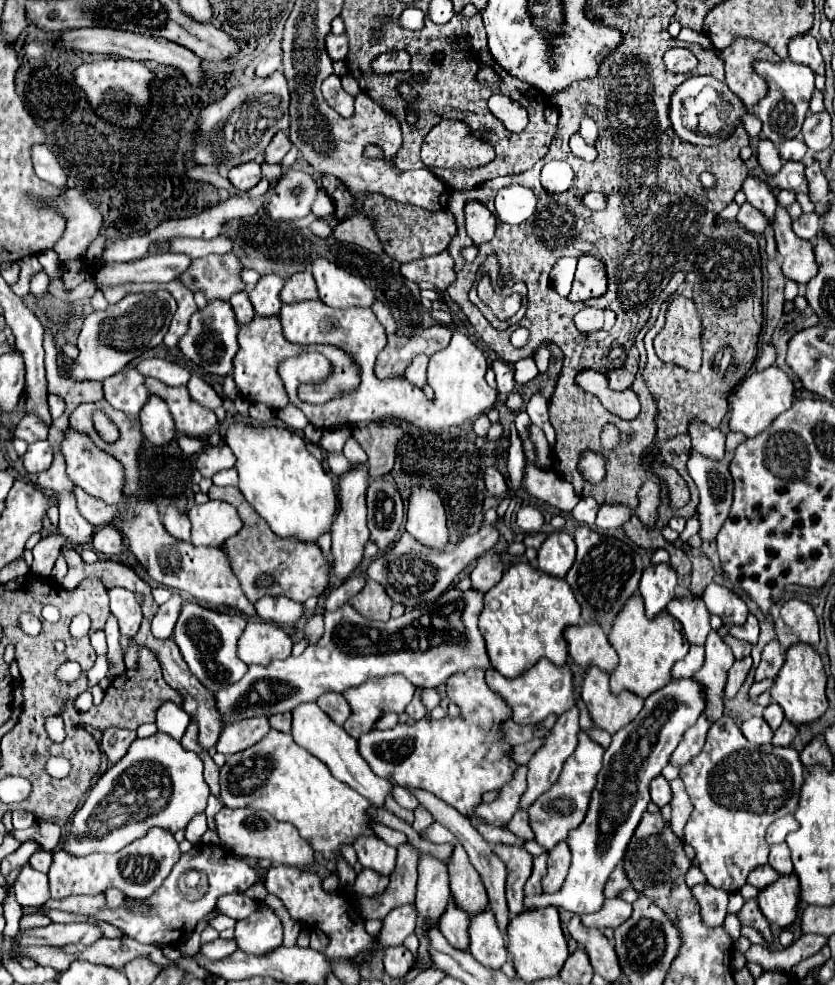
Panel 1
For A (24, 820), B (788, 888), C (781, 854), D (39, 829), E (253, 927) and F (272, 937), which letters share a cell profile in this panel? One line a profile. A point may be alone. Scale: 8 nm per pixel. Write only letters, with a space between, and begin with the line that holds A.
A
B
C
D
E F

